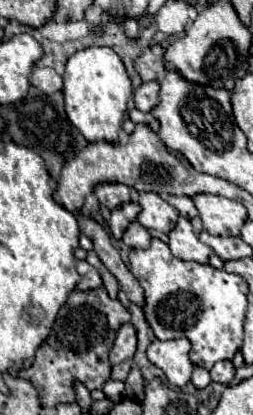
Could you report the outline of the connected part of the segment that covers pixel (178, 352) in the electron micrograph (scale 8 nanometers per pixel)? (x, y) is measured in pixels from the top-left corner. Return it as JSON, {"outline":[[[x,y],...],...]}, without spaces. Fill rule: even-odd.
{"outline":[[[177,338],[177,340],[153,340],[147,348],[147,358],[151,364],[161,368],[167,376],[167,380],[173,386],[183,386],[191,378],[193,364],[189,360],[189,348],[191,342],[187,338]]]}

